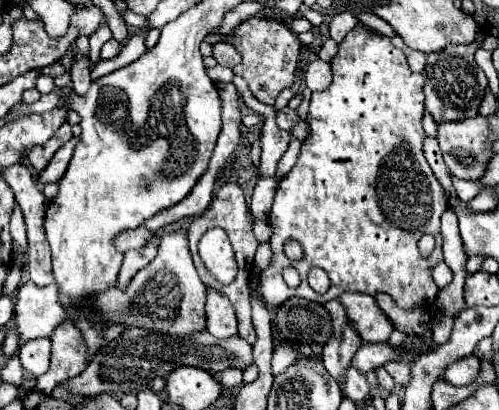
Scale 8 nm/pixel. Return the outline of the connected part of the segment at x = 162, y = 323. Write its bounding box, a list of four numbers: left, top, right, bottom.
[90,231,206,335]

